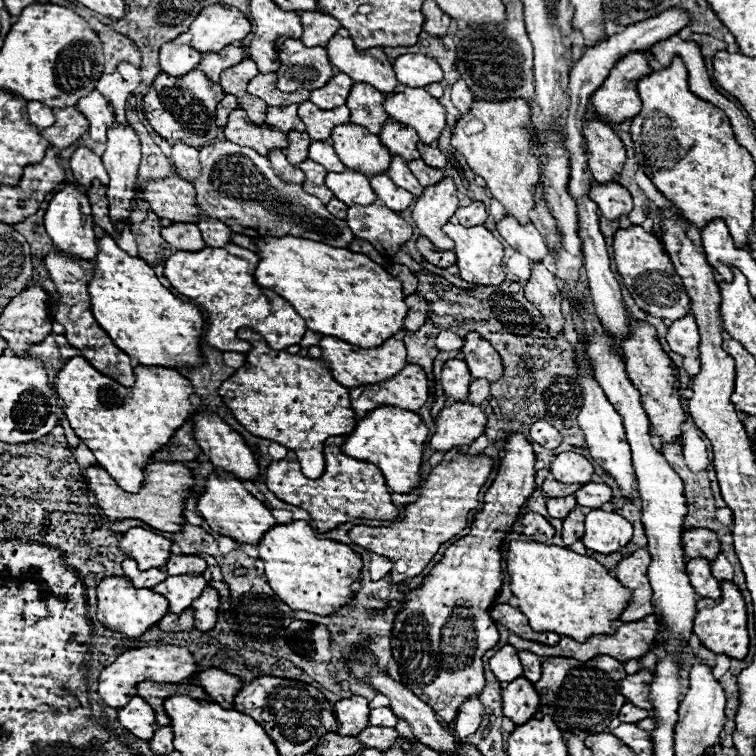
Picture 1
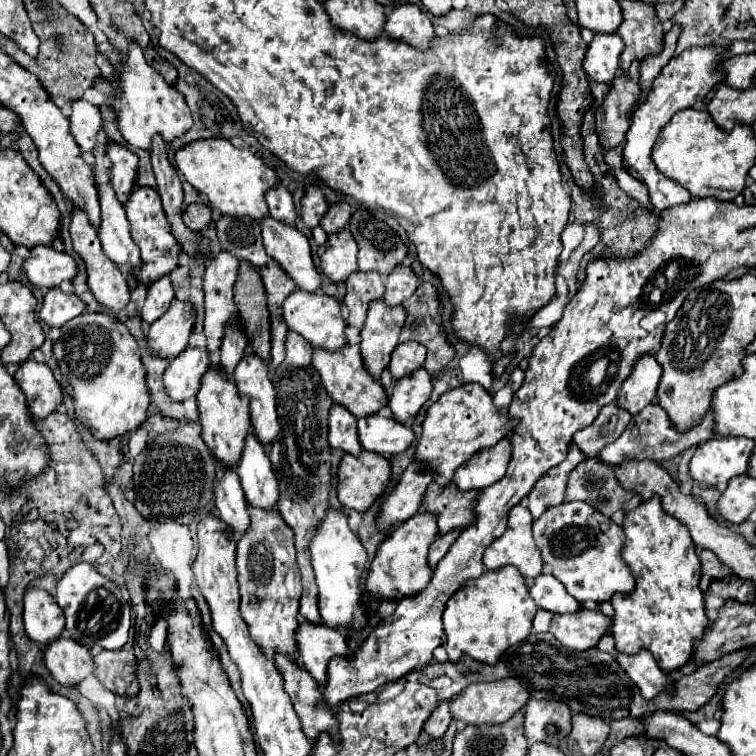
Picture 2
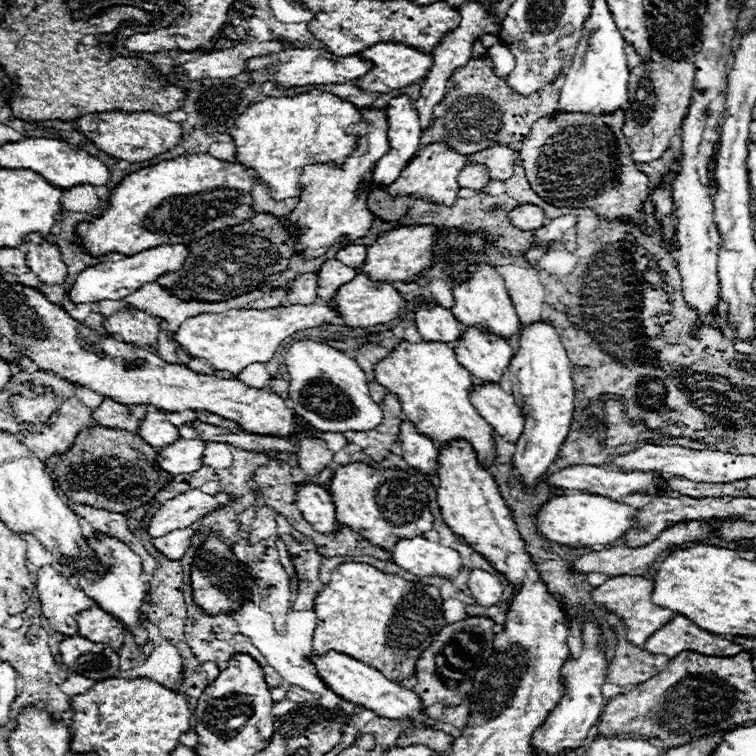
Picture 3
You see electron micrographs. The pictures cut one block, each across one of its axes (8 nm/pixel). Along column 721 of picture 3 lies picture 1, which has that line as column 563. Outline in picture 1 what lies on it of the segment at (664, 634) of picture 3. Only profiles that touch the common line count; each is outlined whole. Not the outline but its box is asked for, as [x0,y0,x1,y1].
[508,616,660,662]

